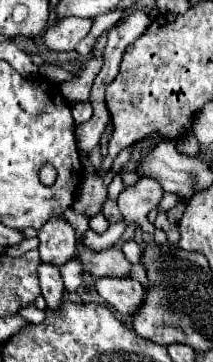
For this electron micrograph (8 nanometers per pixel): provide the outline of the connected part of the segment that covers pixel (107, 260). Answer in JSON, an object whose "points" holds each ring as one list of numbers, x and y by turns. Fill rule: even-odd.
{"points":[[78,239,76,253,78,253,78,261,80,261,82,269,86,273,90,273,92,277,104,277,104,275,126,277,130,271,130,261,116,247,92,251,82,243,82,239]]}

